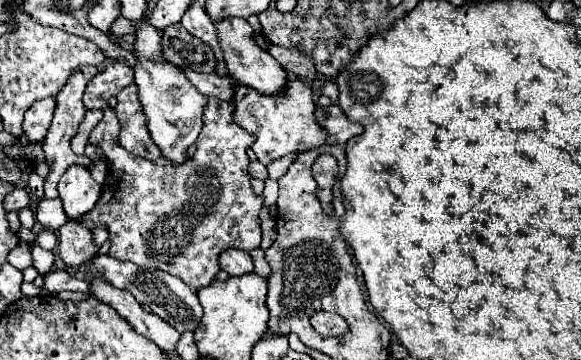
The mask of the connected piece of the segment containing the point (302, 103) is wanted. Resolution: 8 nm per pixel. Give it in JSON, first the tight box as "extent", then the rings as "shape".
{"extent":[234,80,328,166],"shape":[[[288,80],[288,86],[280,96],[262,96],[252,88],[238,84],[234,88],[234,106],[236,106],[234,120],[256,136],[252,150],[264,166],[286,154],[306,152],[326,142],[328,132],[320,128],[314,116],[316,106],[314,106],[312,90],[300,80]]]}

